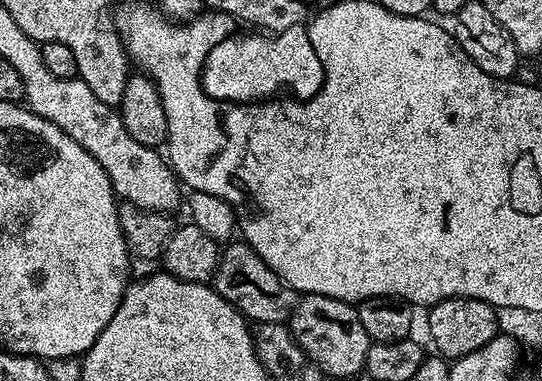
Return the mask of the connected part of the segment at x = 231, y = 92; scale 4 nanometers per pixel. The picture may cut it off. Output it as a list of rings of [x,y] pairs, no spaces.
[[[304,24],[292,27],[285,33],[269,36],[260,32],[249,32],[244,36],[233,34],[214,46],[203,62],[200,72],[200,84],[203,92],[215,100],[228,103],[253,103],[263,99],[271,99],[280,93],[289,94],[293,99],[309,100],[320,92],[324,85],[325,71],[322,70],[321,59],[310,43],[307,27]]]

